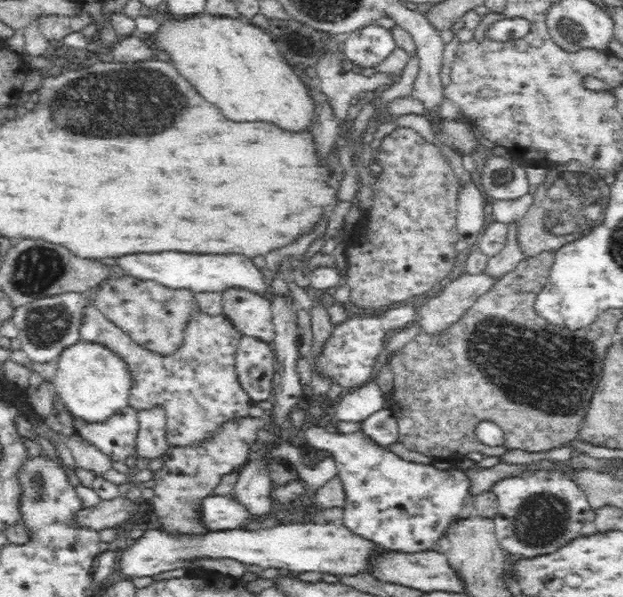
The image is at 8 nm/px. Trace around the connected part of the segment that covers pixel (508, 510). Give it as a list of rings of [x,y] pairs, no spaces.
[[[523,472],[501,479],[492,491],[498,500],[492,519],[500,545],[508,554],[525,558],[551,554],[579,538],[584,515],[591,509],[585,493],[562,472]]]

